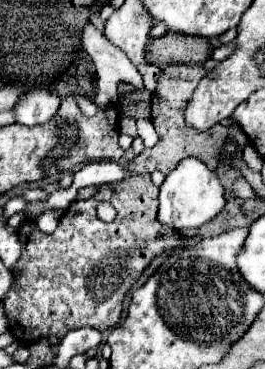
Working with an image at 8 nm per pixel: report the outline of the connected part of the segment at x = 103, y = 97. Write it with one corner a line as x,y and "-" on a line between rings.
91,23
83,27
81,44
95,65
97,81
94,103
98,107
118,103
120,82
130,83
138,90
144,89
142,77
129,57

